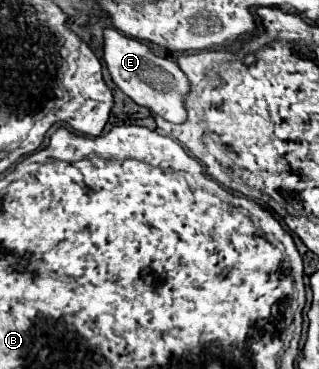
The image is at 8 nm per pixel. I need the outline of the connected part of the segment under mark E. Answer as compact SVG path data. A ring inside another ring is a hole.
M110 27L104 31L104 61L108 65L112 81L138 105L150 109L152 115L162 115L166 121L186 121L184 95L188 95L190 85L186 75L170 57L160 57L148 47L148 43L132 39L120 33L118 29Z

